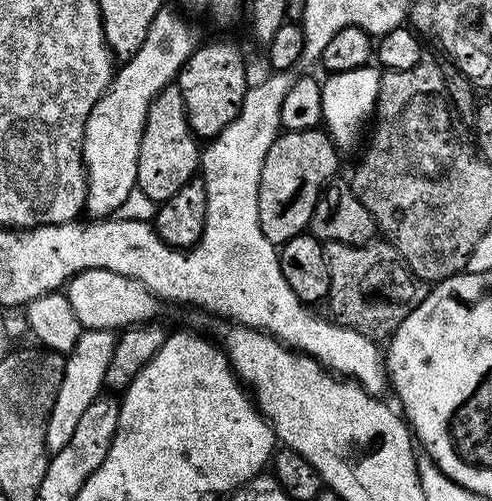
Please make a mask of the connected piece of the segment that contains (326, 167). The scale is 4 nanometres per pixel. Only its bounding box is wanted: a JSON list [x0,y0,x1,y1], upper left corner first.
[258,129,339,244]

